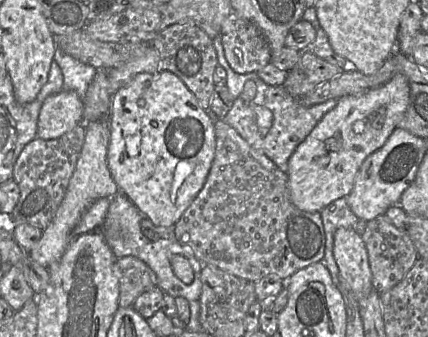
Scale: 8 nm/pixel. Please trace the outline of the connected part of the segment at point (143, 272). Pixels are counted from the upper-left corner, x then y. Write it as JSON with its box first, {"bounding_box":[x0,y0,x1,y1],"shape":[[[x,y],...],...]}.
{"bounding_box":[114,256,157,308],"shape":[[[134,256],[117,259],[114,272],[119,279],[119,306],[123,308],[133,307],[139,295],[157,286],[153,270]]]}

